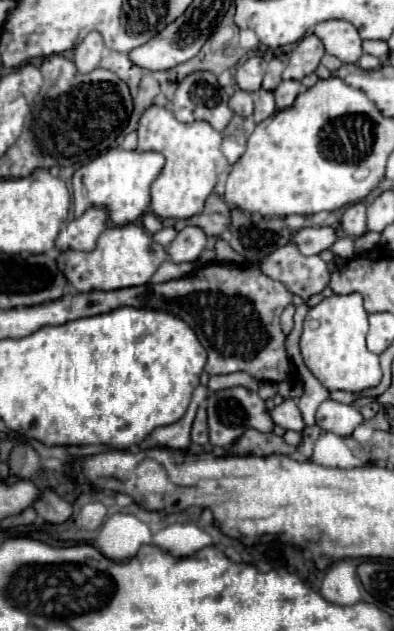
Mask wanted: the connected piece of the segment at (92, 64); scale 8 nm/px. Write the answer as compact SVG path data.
M92 31L74 49L74 65L78 67L80 73L88 73L100 65L104 55L106 55L106 45L102 41L102 35L98 31Z

